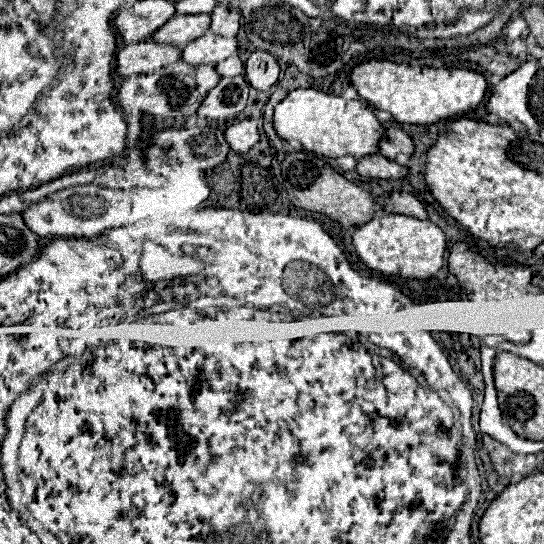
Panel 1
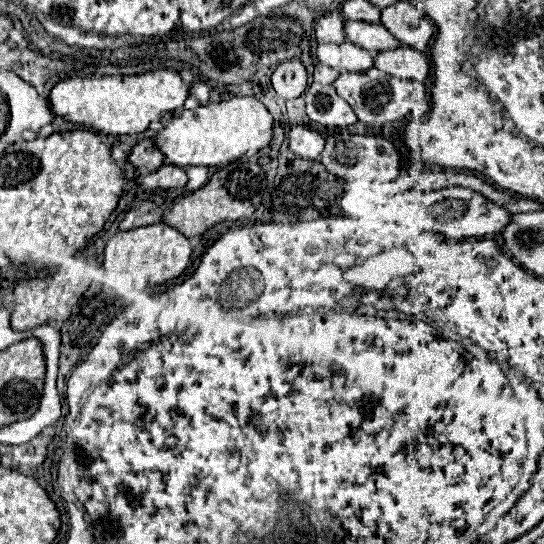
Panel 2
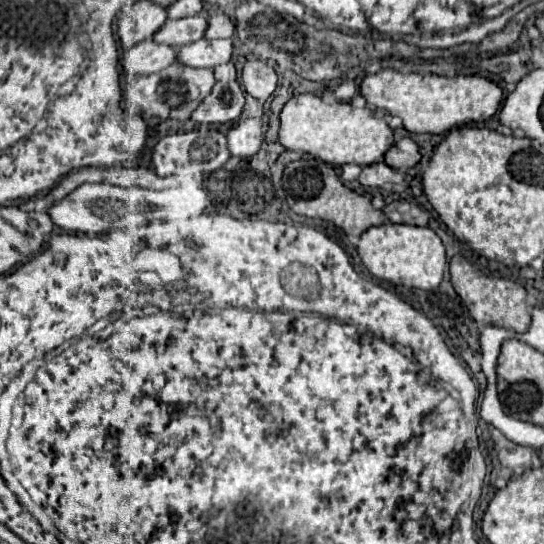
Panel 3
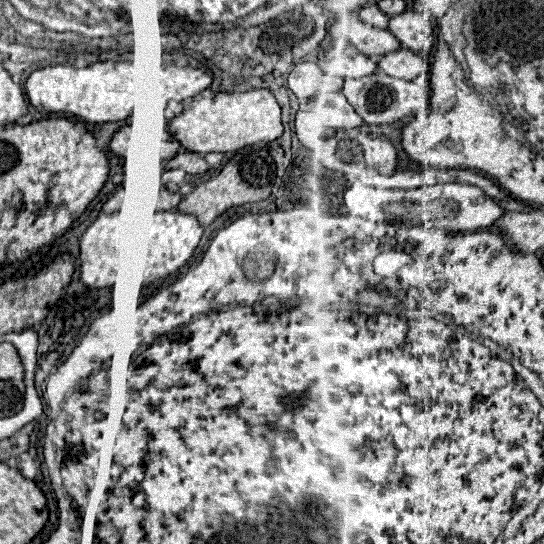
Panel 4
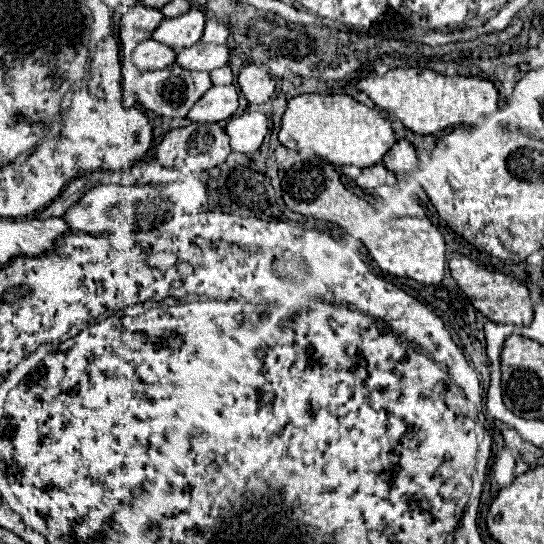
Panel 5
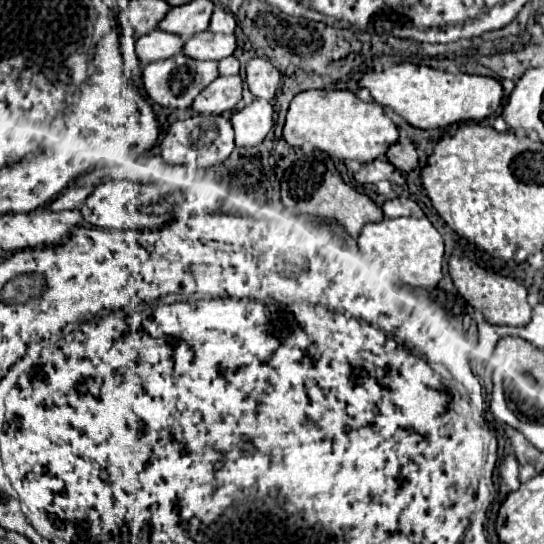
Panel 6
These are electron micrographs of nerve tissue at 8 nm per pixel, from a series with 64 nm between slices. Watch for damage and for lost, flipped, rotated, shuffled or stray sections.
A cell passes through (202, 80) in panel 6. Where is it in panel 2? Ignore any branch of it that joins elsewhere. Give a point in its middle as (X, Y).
(376, 98)

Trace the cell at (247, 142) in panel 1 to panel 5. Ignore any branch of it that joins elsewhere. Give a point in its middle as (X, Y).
(245, 131)

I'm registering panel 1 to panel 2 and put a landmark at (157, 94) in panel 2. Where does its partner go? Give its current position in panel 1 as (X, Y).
(386, 84)

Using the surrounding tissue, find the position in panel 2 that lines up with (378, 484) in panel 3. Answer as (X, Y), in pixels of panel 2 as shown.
(161, 483)

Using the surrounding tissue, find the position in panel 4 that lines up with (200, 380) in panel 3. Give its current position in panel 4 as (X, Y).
(355, 389)

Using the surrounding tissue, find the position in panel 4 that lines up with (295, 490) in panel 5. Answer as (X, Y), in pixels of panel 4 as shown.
(256, 485)

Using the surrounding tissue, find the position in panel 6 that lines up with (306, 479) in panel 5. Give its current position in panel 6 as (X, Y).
(311, 486)

